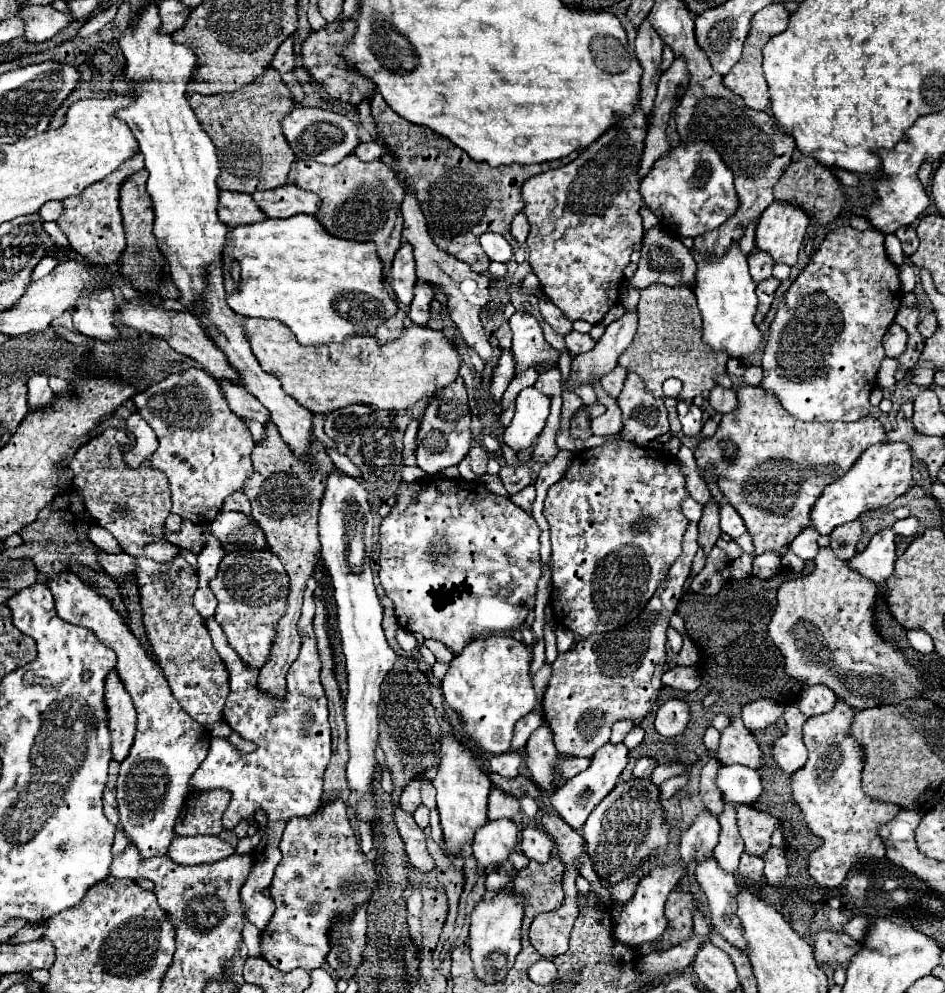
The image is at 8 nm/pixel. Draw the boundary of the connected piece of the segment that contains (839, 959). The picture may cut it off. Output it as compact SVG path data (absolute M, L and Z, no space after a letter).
M811 926L815 930L815 960L817 964L841 964L847 966L849 960L861 950L861 942L849 938L847 934L831 932L821 926Z

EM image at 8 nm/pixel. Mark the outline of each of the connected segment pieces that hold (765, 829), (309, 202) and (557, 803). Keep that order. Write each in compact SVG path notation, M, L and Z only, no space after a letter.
M735 806L737 826L741 838L745 840L745 852L751 856L763 856L771 848L771 834L777 826L777 818L767 812L759 812L753 806Z
M295 184L279 186L277 190L255 192L253 200L267 214L267 218L291 218L295 214L315 214L321 198L317 194L297 188Z
M605 744L601 750L595 752L593 760L591 760L591 766L583 772L579 772L577 776L573 776L571 780L567 780L565 786L557 788L551 796L551 806L561 814L561 818L575 830L579 830L587 816L593 812L593 808L617 786L617 780L623 772L623 768L627 766L627 760L629 760L629 750L627 746L619 744L619 746L613 746L613 744Z

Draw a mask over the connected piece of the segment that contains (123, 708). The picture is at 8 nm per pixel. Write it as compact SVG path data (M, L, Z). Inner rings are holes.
M115 670L107 674L105 704L107 704L107 714L109 714L113 760L121 762L127 758L133 736L135 736L135 706Z

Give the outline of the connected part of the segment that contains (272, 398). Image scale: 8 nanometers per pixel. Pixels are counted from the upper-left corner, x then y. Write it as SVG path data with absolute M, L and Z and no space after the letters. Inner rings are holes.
M213 264L209 268L209 290L205 294L205 306L207 306L207 314L211 320L211 330L209 330L209 338L213 338L213 342L225 352L227 360L233 362L233 368L241 374L247 392L251 392L253 396L257 396L257 400L261 400L261 404L269 410L271 420L275 422L281 438L289 444L289 448L293 450L293 454L297 454L297 458L307 458L309 456L309 446L313 446L315 436L313 436L313 412L303 408L297 400L293 400L291 396L287 396L281 390L281 384L275 376L267 374L261 370L257 358L253 356L249 342L245 338L245 332L241 328L243 318L239 314L235 314L227 302L225 302L225 288L223 288L223 274L221 274L221 266Z

